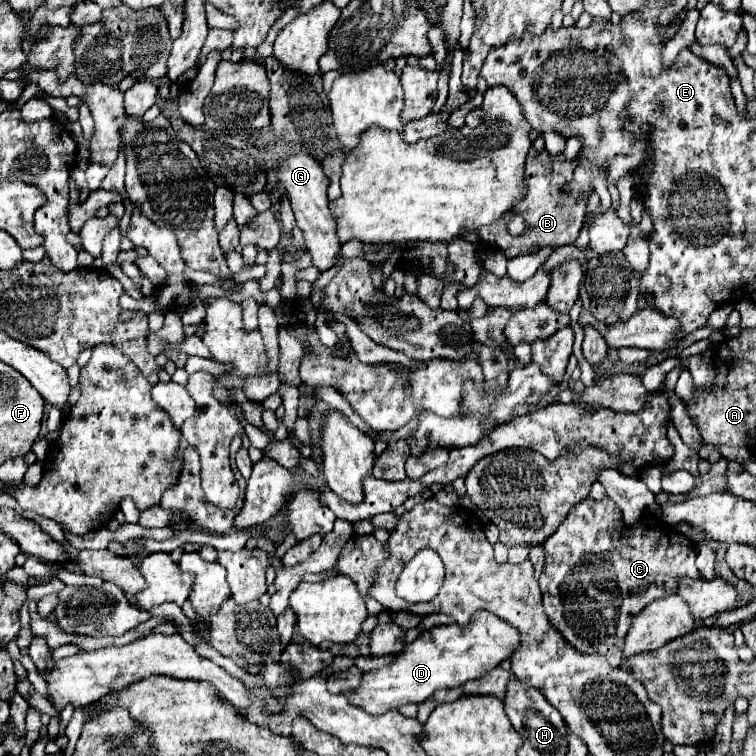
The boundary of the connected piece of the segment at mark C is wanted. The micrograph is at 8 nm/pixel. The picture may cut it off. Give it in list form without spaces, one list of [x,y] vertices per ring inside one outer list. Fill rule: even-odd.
[[[591,497],[579,501],[559,525],[557,533],[545,541],[543,549],[545,567],[539,577],[539,587],[543,593],[545,615],[573,649],[579,649],[579,653],[585,655],[601,655],[613,667],[623,663],[625,633],[629,631],[631,619],[651,601],[677,593],[675,585],[679,577],[701,577],[695,567],[697,545],[691,539],[665,525],[647,525],[645,521],[627,527],[623,521],[617,521],[617,505],[613,505],[609,497],[601,501],[593,501]]]

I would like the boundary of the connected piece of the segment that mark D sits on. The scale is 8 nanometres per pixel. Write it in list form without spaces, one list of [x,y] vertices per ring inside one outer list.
[[[477,611],[471,617],[469,625],[465,625],[465,627],[451,623],[451,625],[439,625],[439,627],[433,627],[433,629],[421,633],[413,643],[409,643],[395,657],[395,661],[389,667],[365,673],[363,683],[357,689],[347,691],[347,695],[349,695],[353,705],[359,705],[365,711],[377,713],[377,715],[381,715],[389,709],[395,709],[399,705],[405,705],[405,703],[421,703],[429,695],[433,695],[437,689],[455,689],[455,687],[461,687],[465,681],[477,679],[477,677],[493,671],[501,661],[511,657],[513,649],[517,649],[519,643],[521,643],[521,631],[519,629],[509,627],[507,621],[501,621],[501,619],[487,621],[487,611]]]

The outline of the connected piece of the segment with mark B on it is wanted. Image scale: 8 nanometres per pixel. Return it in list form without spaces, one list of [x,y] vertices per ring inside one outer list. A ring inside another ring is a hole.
[[[531,147],[527,163],[525,163],[525,183],[527,183],[527,195],[523,201],[523,219],[527,223],[527,231],[519,237],[513,237],[507,233],[507,219],[499,221],[499,239],[491,239],[491,245],[499,247],[509,259],[517,257],[517,255],[525,255],[531,253],[531,247],[537,243],[539,247],[561,247],[561,245],[569,245],[579,237],[579,231],[583,227],[585,215],[587,215],[587,199],[573,199],[567,197],[567,190],[571,177],[573,177],[573,169],[577,165],[575,161],[563,161],[559,157],[551,157],[549,155],[549,165],[547,165],[547,151],[541,149],[537,151],[535,147]]]

